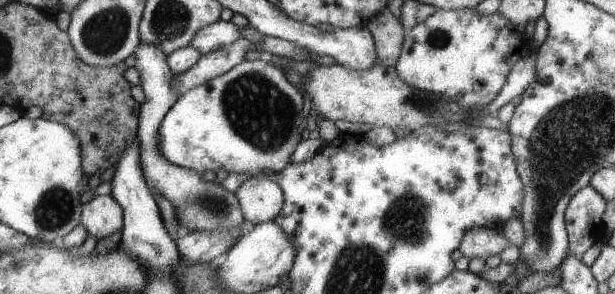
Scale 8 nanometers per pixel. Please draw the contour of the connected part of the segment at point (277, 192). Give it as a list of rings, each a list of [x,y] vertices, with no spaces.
[[[251,176],[234,192],[244,220],[250,224],[269,222],[283,207],[281,189],[273,179]]]

